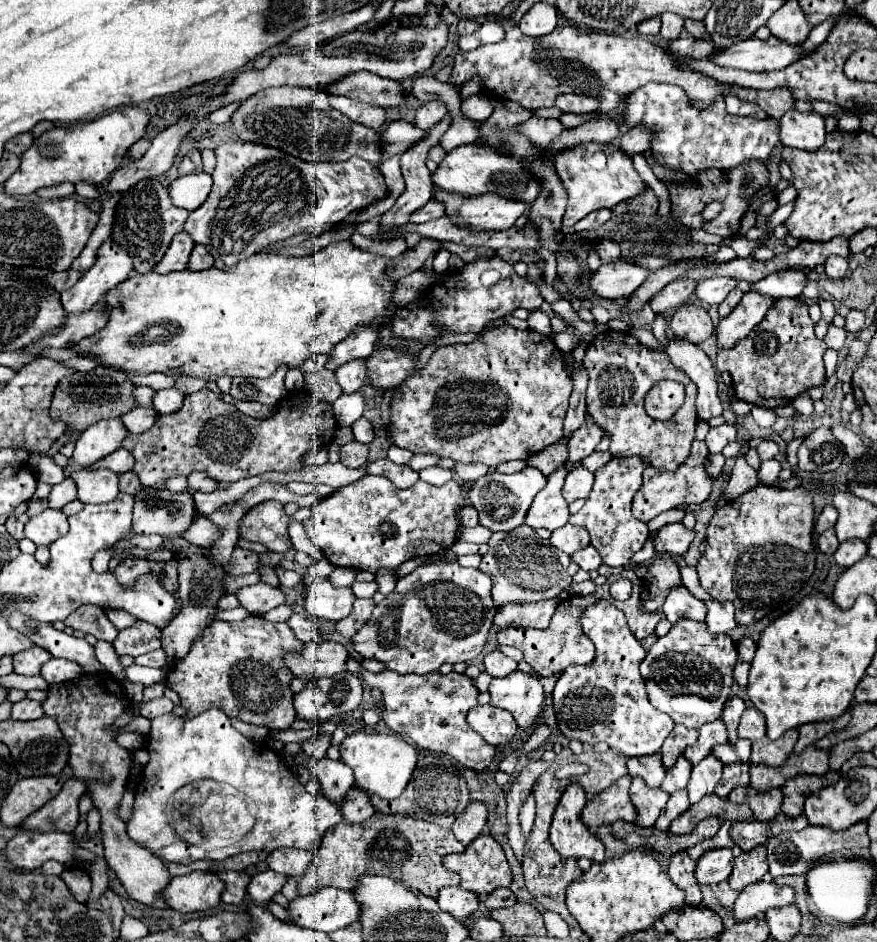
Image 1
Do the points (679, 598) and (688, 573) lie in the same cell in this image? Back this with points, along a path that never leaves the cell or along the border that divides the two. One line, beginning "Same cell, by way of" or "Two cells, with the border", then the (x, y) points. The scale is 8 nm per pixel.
Two cells, with the border (681, 582), (684, 582), (686, 584), (686, 587), (688, 587), (688, 589), (693, 594), (695, 594), (695, 596), (698, 599), (704, 600), (705, 602)

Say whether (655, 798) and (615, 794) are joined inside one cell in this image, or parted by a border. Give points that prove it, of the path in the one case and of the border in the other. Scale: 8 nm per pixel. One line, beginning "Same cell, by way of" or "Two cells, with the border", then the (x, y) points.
Two cells, with the border (631, 778), (629, 794), (632, 803), (636, 806), (637, 809), (636, 822)

